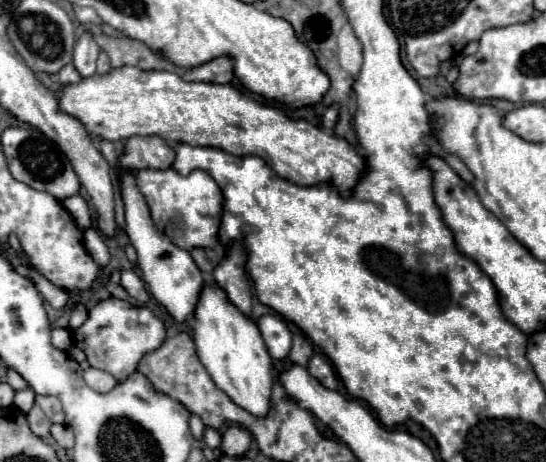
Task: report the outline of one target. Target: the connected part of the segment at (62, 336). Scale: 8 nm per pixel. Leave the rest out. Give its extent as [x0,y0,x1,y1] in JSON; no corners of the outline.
[52,328,72,352]

